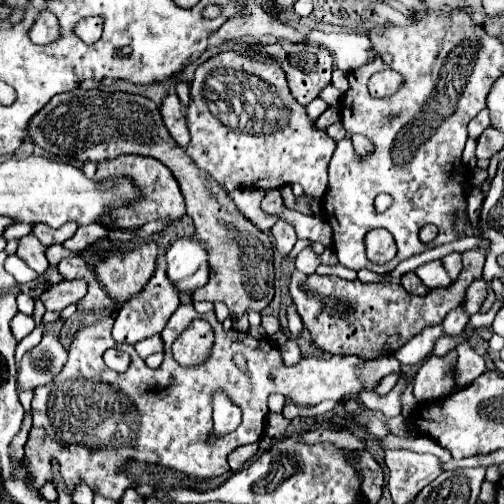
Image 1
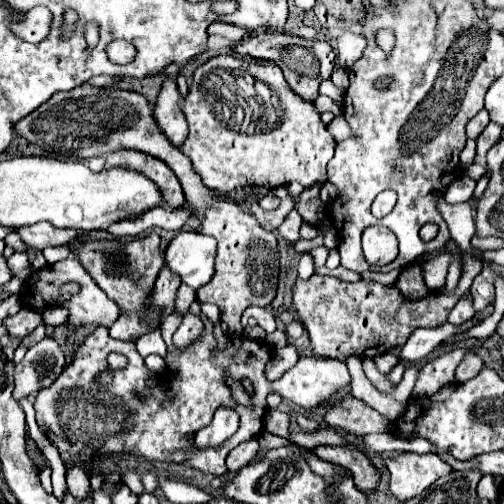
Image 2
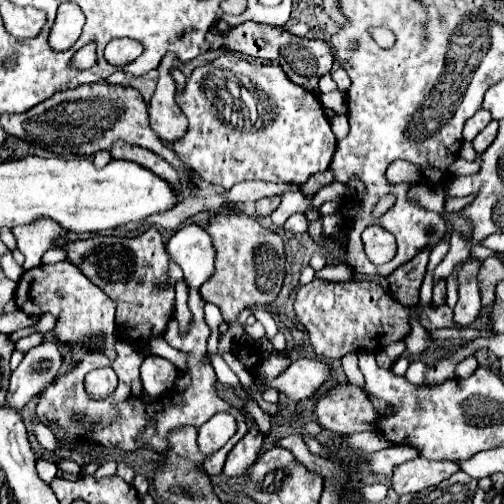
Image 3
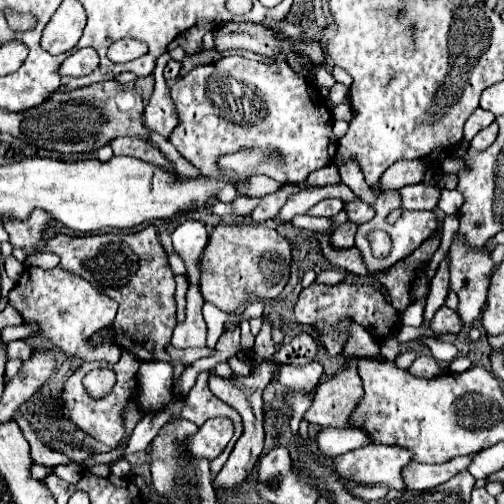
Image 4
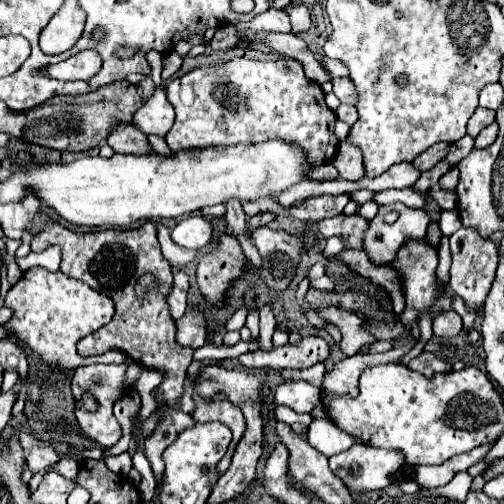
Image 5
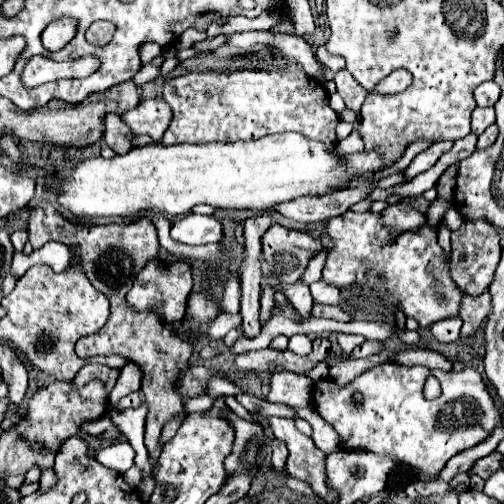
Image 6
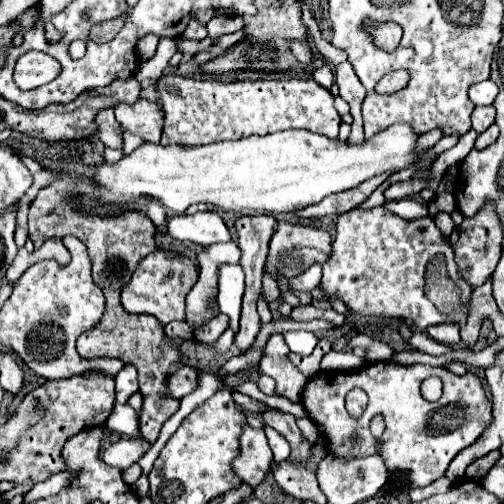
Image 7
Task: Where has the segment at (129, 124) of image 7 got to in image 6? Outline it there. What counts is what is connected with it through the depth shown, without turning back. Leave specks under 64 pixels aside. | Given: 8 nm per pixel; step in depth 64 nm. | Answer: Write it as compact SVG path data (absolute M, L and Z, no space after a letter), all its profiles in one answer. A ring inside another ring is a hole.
M142 100L122 116L132 134L148 134L154 142L158 142L166 132L170 118L172 112L164 100Z

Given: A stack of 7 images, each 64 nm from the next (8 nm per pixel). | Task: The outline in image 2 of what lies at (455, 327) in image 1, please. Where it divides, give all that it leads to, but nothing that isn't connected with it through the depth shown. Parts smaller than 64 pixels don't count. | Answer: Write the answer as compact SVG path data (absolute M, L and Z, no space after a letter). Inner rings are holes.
M464 294L458 304L452 308L450 316L448 316L448 322L450 324L464 324L468 320L472 320L476 316L476 310L472 306L472 296L470 294Z

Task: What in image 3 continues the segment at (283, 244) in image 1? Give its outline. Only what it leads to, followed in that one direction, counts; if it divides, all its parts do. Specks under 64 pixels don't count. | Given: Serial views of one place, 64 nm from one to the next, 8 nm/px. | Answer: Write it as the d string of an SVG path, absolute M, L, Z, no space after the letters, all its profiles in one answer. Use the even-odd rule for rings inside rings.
M292 214L292 216L286 220L284 230L290 232L290 234L294 234L294 232L306 232L308 226L310 226L310 224L308 224L308 220L306 220L304 214Z

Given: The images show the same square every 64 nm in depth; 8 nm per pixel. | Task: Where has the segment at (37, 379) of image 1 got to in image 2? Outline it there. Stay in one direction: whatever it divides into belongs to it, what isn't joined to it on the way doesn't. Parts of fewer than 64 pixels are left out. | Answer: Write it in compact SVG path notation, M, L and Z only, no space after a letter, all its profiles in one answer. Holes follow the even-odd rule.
M50 336L32 346L14 368L14 400L20 402L22 398L38 394L42 388L50 386L64 370L64 364L64 352Z

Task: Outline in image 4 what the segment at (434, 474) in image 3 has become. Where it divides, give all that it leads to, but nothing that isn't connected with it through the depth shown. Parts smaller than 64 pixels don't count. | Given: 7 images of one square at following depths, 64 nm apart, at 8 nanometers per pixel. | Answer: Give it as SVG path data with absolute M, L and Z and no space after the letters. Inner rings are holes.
M460 456L460 458L452 458L444 464L420 464L420 462L410 462L404 470L402 470L402 478L408 486L408 490L426 490L426 488L434 488L440 486L444 482L448 482L452 476L456 476L458 472L466 470L468 464L472 462L474 456Z

